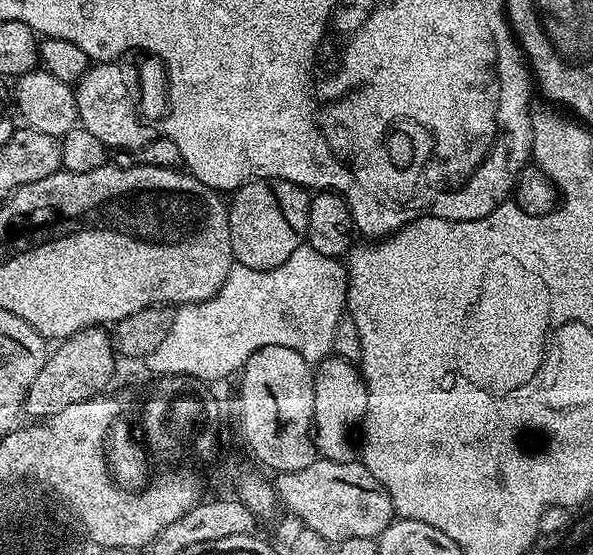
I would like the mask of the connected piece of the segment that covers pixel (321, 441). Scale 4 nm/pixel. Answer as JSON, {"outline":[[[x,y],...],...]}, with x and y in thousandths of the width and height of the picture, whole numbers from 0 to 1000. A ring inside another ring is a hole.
{"outline":[[[572,638],[541,649],[530,670],[530,739],[526,769],[533,813],[541,823],[563,832],[583,834],[602,820],[604,807],[594,802],[594,769],[614,755],[621,705],[612,676],[599,654],[578,649]]]}

